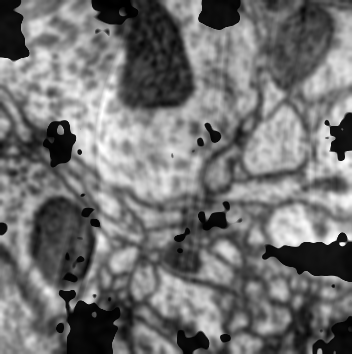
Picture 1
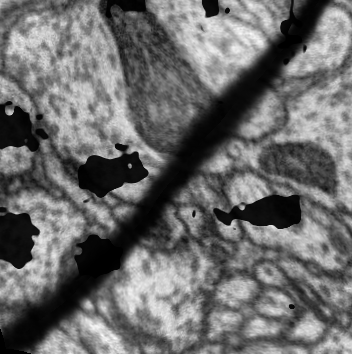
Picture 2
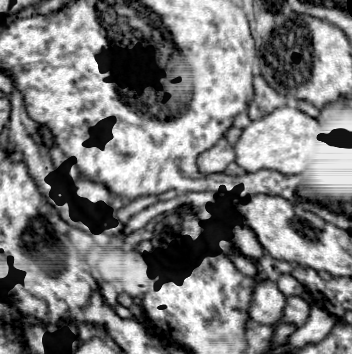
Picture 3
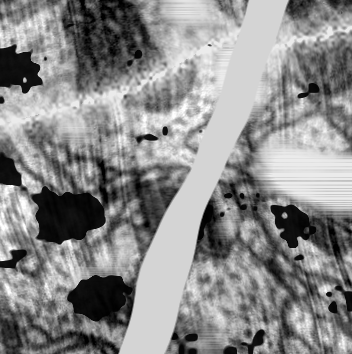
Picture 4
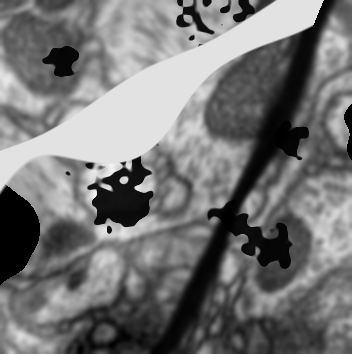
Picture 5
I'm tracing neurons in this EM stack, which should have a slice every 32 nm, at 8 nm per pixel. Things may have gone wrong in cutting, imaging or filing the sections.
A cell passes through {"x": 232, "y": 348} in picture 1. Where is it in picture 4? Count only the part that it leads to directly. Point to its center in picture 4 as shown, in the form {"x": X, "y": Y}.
{"x": 295, "y": 350}

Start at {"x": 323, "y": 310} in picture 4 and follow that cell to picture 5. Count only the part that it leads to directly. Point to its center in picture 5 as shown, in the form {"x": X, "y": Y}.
{"x": 105, "y": 333}

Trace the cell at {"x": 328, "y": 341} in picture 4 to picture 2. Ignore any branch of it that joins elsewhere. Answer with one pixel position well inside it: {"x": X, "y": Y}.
{"x": 278, "y": 307}

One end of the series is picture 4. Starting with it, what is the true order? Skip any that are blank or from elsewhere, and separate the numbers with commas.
4, 3, 2, 5, 1

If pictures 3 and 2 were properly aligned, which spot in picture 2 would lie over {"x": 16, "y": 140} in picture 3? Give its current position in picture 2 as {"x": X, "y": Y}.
{"x": 53, "y": 180}

